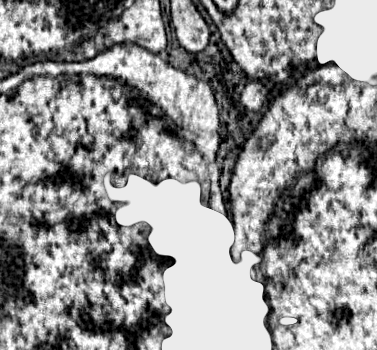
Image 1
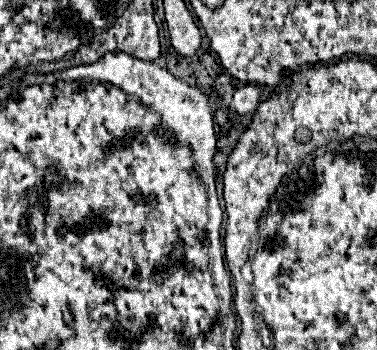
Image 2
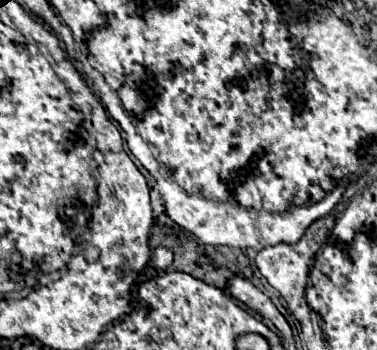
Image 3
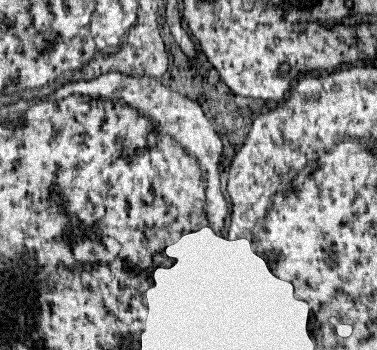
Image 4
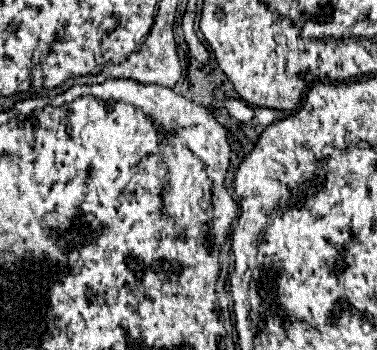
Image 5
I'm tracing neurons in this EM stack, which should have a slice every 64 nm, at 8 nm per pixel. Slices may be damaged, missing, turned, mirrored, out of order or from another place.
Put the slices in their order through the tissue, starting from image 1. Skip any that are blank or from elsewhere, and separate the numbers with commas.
1, 2, 3, 4, 5

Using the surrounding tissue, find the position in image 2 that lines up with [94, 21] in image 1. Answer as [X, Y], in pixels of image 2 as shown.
[88, 28]

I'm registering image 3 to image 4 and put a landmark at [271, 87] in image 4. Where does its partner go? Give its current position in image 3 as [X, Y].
[154, 291]

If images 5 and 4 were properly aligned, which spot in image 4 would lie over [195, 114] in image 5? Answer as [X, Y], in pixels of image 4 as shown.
[181, 108]

